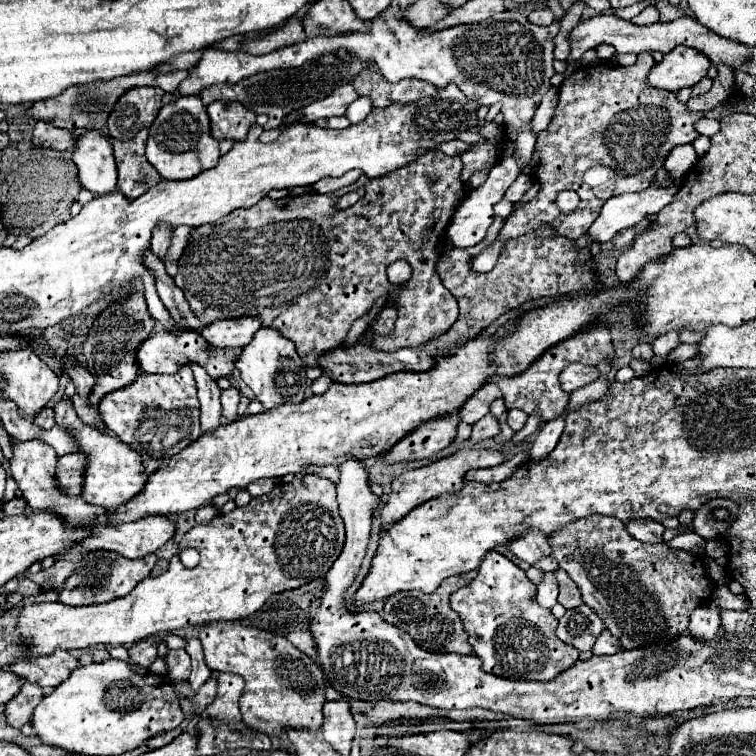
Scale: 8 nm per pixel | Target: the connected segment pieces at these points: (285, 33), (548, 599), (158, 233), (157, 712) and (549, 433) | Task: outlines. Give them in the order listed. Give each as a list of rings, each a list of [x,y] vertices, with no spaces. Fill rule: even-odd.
[[[289,19],[283,27],[275,29],[271,35],[245,43],[243,51],[249,51],[253,55],[263,55],[263,53],[273,51],[277,47],[283,47],[283,45],[289,45],[289,43],[299,43],[299,41],[305,41],[303,27],[301,27],[299,19]]]
[[[543,573],[541,581],[537,583],[537,603],[541,607],[553,607],[557,603],[557,581],[553,573]]]
[[[157,225],[153,239],[151,239],[151,253],[155,253],[161,261],[165,259],[169,245],[171,245],[171,233],[173,229],[167,229],[167,225]]]
[[[107,659],[103,663],[89,663],[77,667],[63,683],[59,683],[51,693],[47,693],[43,701],[35,707],[31,725],[35,735],[45,745],[79,755],[119,755],[143,745],[143,741],[157,733],[179,727],[183,719],[185,713],[179,707],[179,697],[173,691],[169,677],[163,679],[159,675],[137,675],[127,663]]]
[[[557,417],[557,419],[551,419],[543,425],[543,429],[539,431],[539,439],[533,443],[533,447],[529,449],[529,459],[531,461],[541,461],[545,459],[557,445],[561,433],[563,433],[563,417]]]

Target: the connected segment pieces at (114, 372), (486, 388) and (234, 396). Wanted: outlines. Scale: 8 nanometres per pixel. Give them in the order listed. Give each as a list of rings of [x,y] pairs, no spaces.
[[[143,293],[129,295],[127,299],[111,305],[97,317],[87,341],[83,343],[87,369],[97,371],[95,373],[97,383],[89,395],[89,401],[93,407],[97,407],[97,403],[105,393],[121,389],[123,385],[129,385],[139,375],[139,367],[135,365],[135,345],[139,345],[139,341],[143,341],[143,337],[147,337],[147,333],[151,333],[153,327],[155,327],[155,321],[147,311]]]
[[[483,383],[459,409],[459,417],[465,423],[475,423],[479,421],[479,417],[483,417],[489,411],[489,405],[493,403],[493,399],[501,397],[499,387],[493,387],[493,383]]]
[[[229,387],[229,389],[223,389],[223,391],[221,391],[223,417],[225,417],[227,421],[235,421],[235,419],[239,419],[239,413],[237,413],[239,399],[241,399],[241,393],[239,393],[239,389],[235,389],[235,387]]]

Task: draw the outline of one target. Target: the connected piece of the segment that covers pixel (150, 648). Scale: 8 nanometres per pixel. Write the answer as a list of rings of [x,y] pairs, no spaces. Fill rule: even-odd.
[[[155,639],[139,641],[129,649],[129,655],[131,655],[133,663],[137,663],[141,667],[151,667],[151,663],[157,659],[157,641]]]

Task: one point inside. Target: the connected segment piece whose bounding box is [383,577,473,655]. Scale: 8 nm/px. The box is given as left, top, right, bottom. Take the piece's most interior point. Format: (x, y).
(429, 620)

